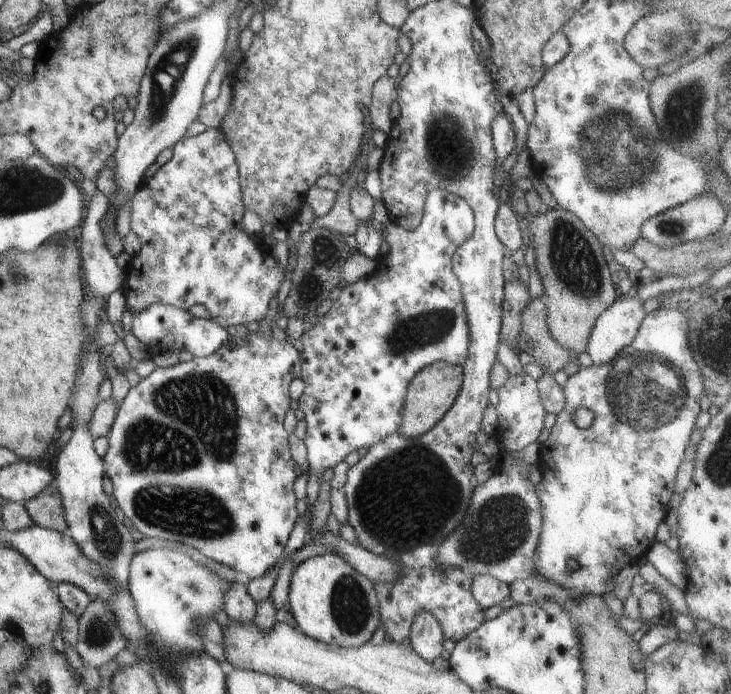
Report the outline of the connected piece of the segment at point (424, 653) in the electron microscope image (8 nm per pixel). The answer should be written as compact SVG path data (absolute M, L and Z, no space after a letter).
M426 611L417 613L410 624L408 640L413 652L425 662L439 662L444 640L439 623Z

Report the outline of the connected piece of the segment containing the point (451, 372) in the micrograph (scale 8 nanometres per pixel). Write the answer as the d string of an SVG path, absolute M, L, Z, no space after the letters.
M439 361L419 370L407 384L407 392L401 408L401 424L396 433L403 438L415 438L415 436L425 434L429 428L433 428L453 404L457 392L459 392L461 372L461 365L449 366L449 364Z

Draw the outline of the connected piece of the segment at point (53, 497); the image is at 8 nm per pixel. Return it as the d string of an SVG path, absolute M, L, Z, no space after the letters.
M54 485L45 486L37 496L22 502L22 505L33 525L60 533L67 528L62 501Z

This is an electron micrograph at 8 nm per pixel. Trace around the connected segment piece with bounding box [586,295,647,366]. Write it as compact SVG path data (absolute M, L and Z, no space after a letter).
M621 296L595 320L586 353L593 365L601 366L613 360L625 346L631 344L647 314L637 296Z

